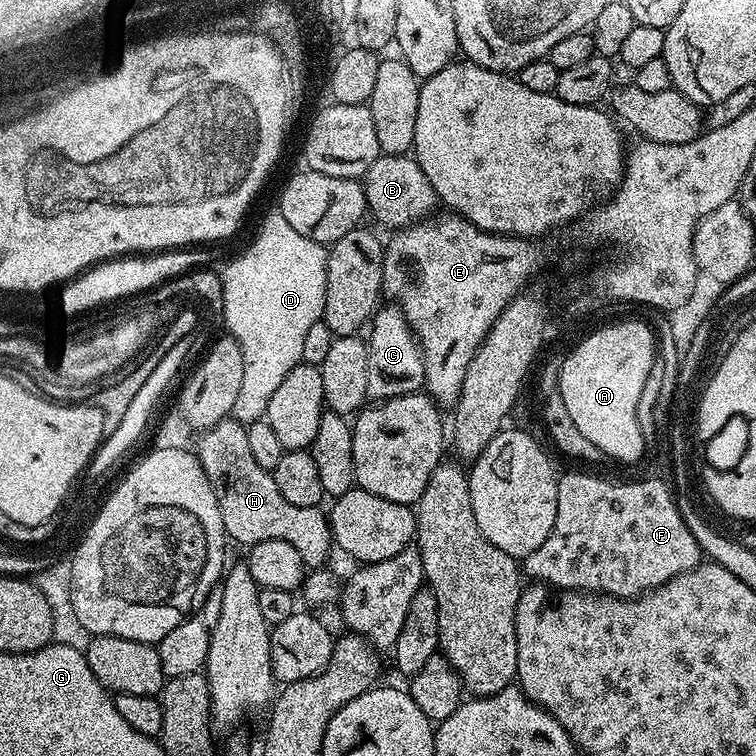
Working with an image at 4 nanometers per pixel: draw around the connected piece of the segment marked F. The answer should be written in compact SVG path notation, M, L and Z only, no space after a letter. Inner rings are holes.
M586 470L568 472L565 476L563 473L556 482L558 514L554 518L554 530L550 530L550 538L546 538L534 554L523 557L523 575L532 576L528 578L556 590L635 598L661 588L678 574L698 567L702 562L700 547L684 528L682 514L676 512L678 506L672 507L667 486L663 479L658 479L655 483L616 488L610 483L591 480Z

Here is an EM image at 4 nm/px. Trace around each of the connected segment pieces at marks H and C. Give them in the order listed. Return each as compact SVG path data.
M229 418L219 420L201 436L204 437L194 445L194 451L218 498L218 510L222 514L227 539L237 540L243 546L271 540L290 542L290 546L302 554L309 569L323 569L327 565L324 563L328 560L328 551L334 548L329 517L325 513L323 516L319 507L294 506L282 498L278 486L274 486L272 473L258 466L258 462L254 462L254 454L250 454L247 427L239 420Z
M385 306L377 307L371 321L370 329L372 328L372 333L366 336L366 343L368 346L368 361L366 362L366 394L368 395L368 400L372 402L383 402L386 400L393 400L399 396L410 396L419 393L421 389L424 388L424 352L420 349L420 341L417 340L416 336L412 332L412 328L406 322L404 317L404 311L398 306L388 306L392 308L384 308Z

